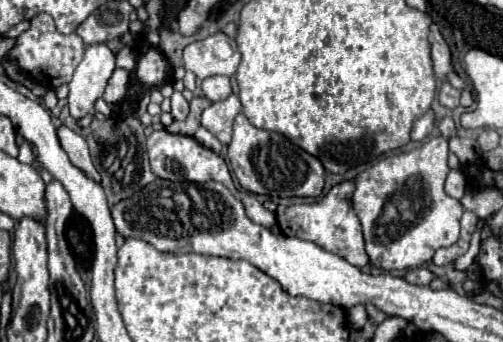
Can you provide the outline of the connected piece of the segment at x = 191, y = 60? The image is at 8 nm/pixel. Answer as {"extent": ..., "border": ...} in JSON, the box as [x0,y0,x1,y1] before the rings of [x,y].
{"extent":[184,31,240,79],"border":[[[222,31],[214,37],[194,41],[184,49],[184,67],[192,71],[198,79],[212,75],[234,75],[240,65],[240,53],[234,39],[226,37]]]}

